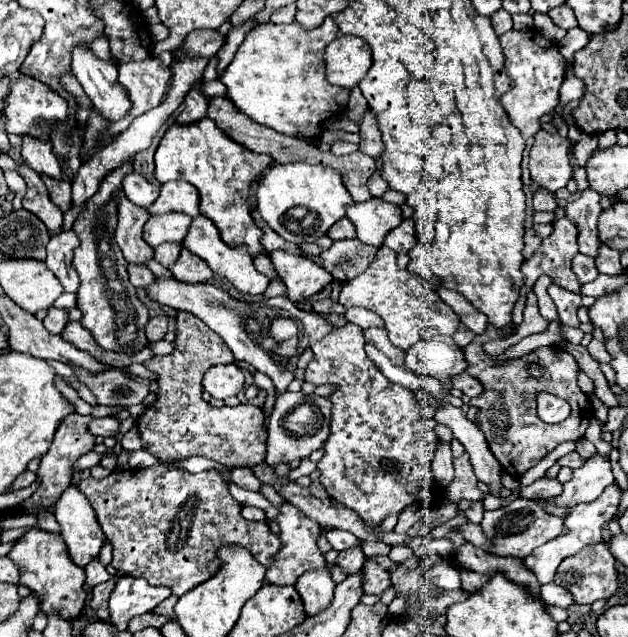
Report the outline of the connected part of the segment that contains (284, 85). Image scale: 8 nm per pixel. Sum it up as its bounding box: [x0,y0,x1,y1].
[222,18,350,146]

